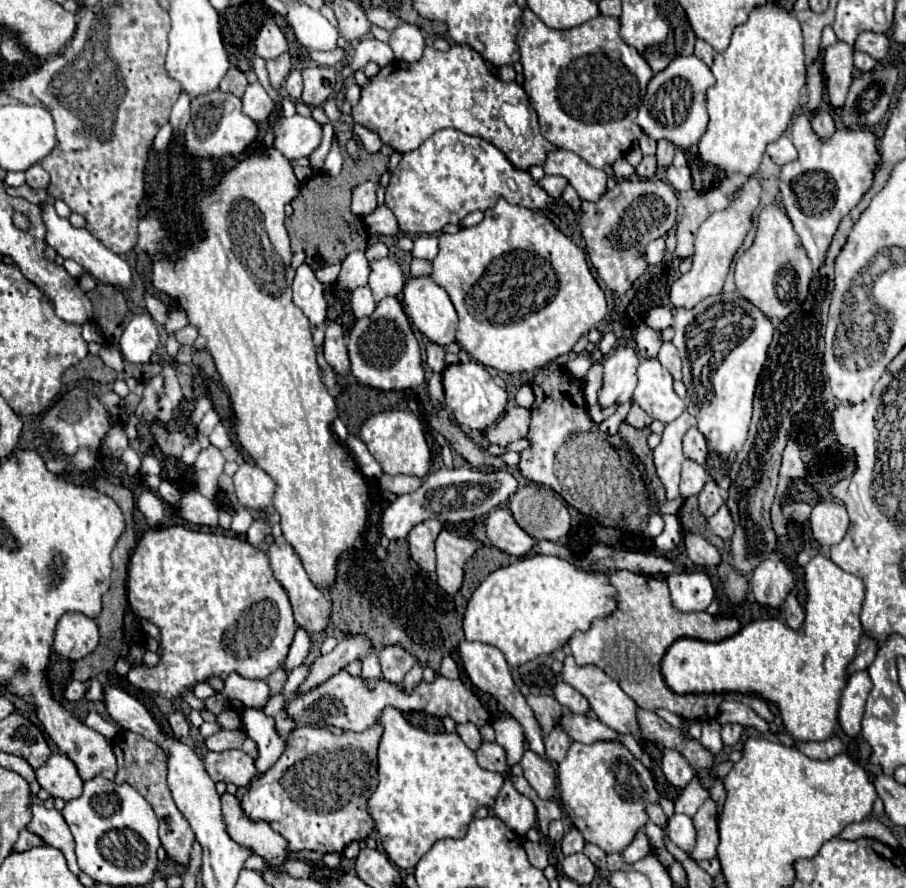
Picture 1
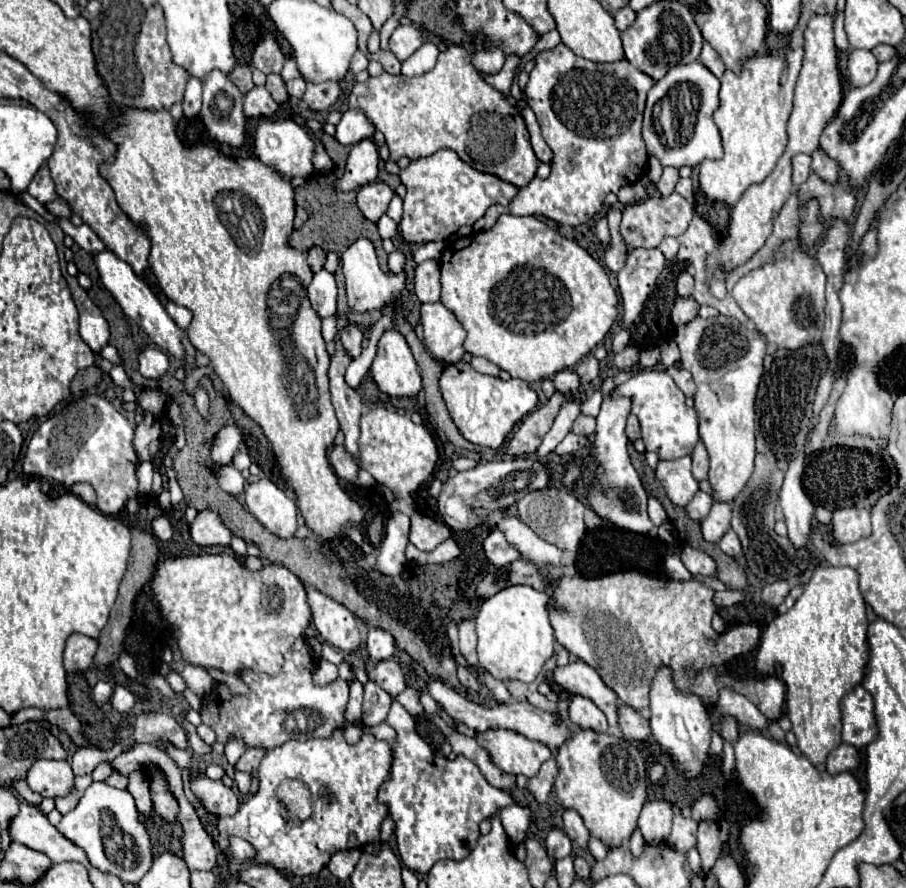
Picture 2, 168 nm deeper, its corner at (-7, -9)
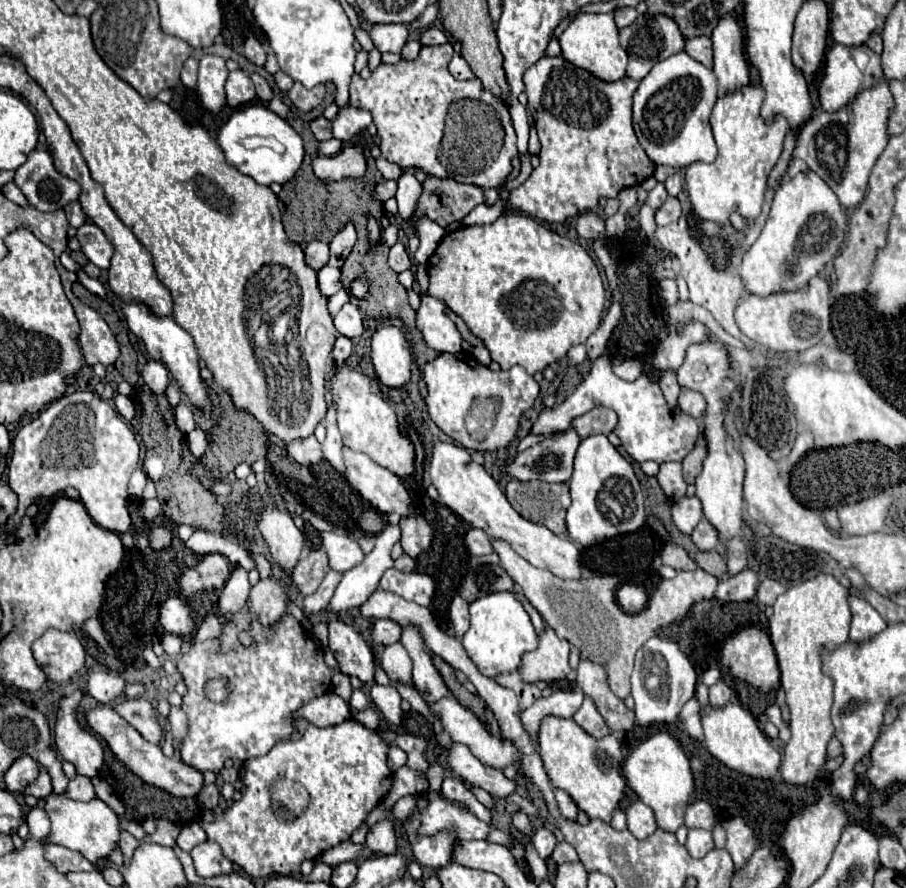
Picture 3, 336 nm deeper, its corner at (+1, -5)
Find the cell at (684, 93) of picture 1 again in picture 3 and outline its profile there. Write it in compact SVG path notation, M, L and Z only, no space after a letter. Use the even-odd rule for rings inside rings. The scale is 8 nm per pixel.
M677 52L667 60L661 60L653 70L639 82L639 88L633 96L633 122L639 126L635 130L639 144L655 164L665 164L671 168L685 168L693 162L713 162L717 158L717 144L713 140L709 116L717 102L717 78L713 70L691 60L687 52Z

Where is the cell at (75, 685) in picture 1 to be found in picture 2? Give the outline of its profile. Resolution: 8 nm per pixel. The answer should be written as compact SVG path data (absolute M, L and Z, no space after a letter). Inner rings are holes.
M97 682L97 686L93 688L93 700L97 704L107 702L111 698L111 694L113 694L113 686L109 682Z

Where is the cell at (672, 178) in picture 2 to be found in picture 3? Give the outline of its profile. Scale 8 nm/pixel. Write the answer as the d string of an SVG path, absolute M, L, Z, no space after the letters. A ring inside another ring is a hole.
M659 182L651 192L649 192L649 198L647 198L647 204L653 208L653 210L659 210L663 200L667 200L667 190L663 186L663 182Z

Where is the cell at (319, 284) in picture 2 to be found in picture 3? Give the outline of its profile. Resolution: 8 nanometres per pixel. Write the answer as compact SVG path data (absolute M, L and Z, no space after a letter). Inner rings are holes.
M325 266L317 272L319 276L319 290L323 292L323 296L333 296L337 294L343 284L341 284L341 270L339 268L331 268L331 266Z

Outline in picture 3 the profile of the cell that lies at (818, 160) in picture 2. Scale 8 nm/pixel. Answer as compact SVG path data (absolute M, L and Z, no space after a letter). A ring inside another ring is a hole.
M797 174L775 192L769 218L755 244L743 254L739 276L747 294L771 296L775 292L805 292L813 276L819 276L839 254L847 236L847 214L835 192L815 174Z

